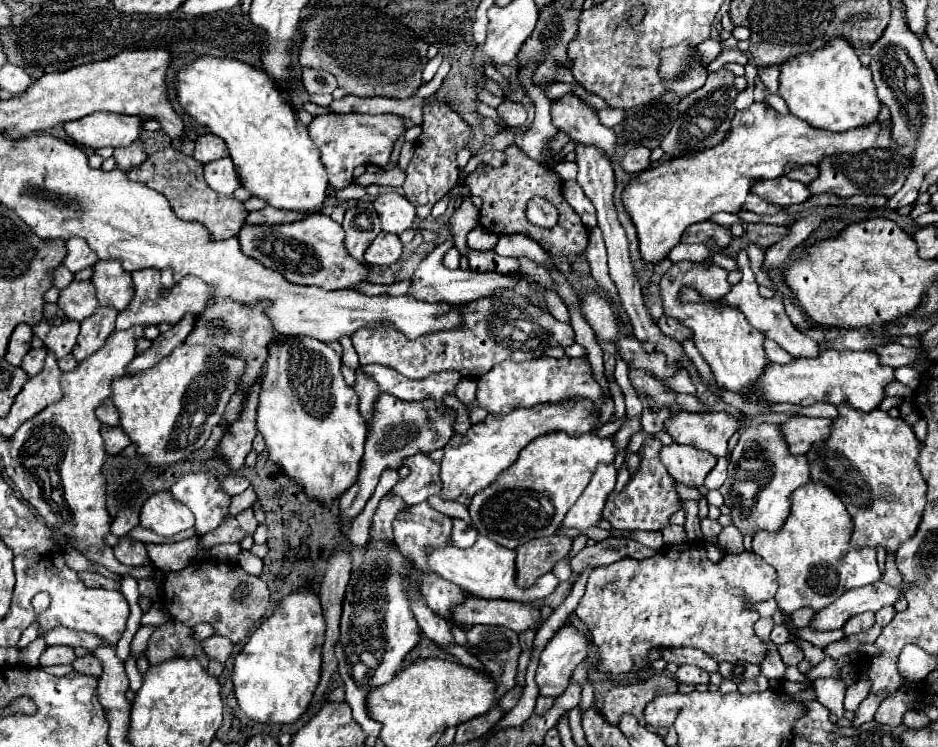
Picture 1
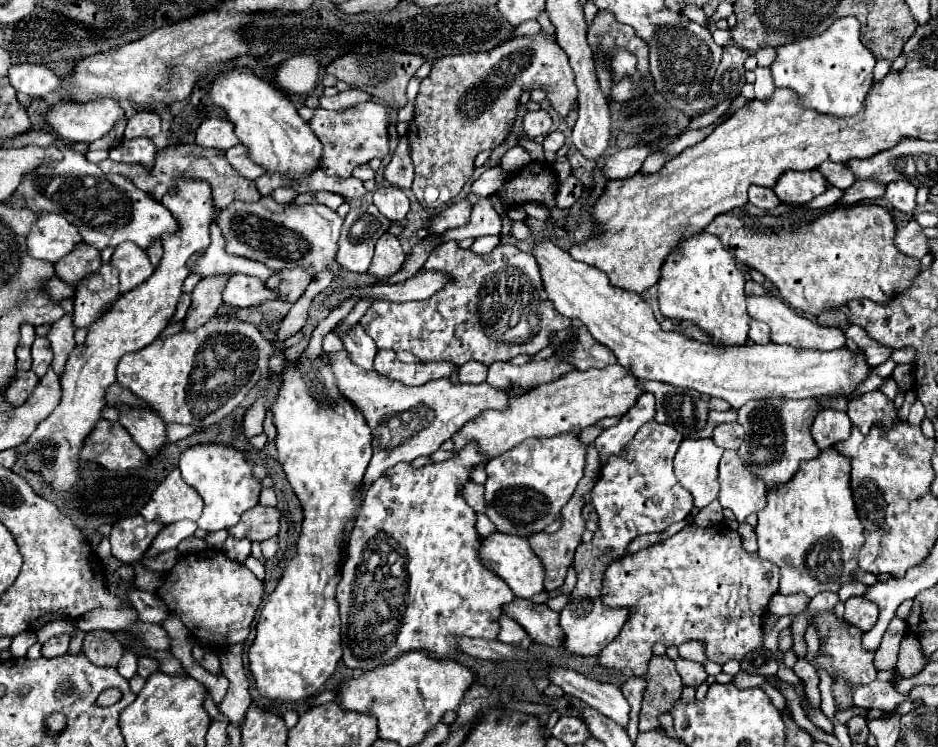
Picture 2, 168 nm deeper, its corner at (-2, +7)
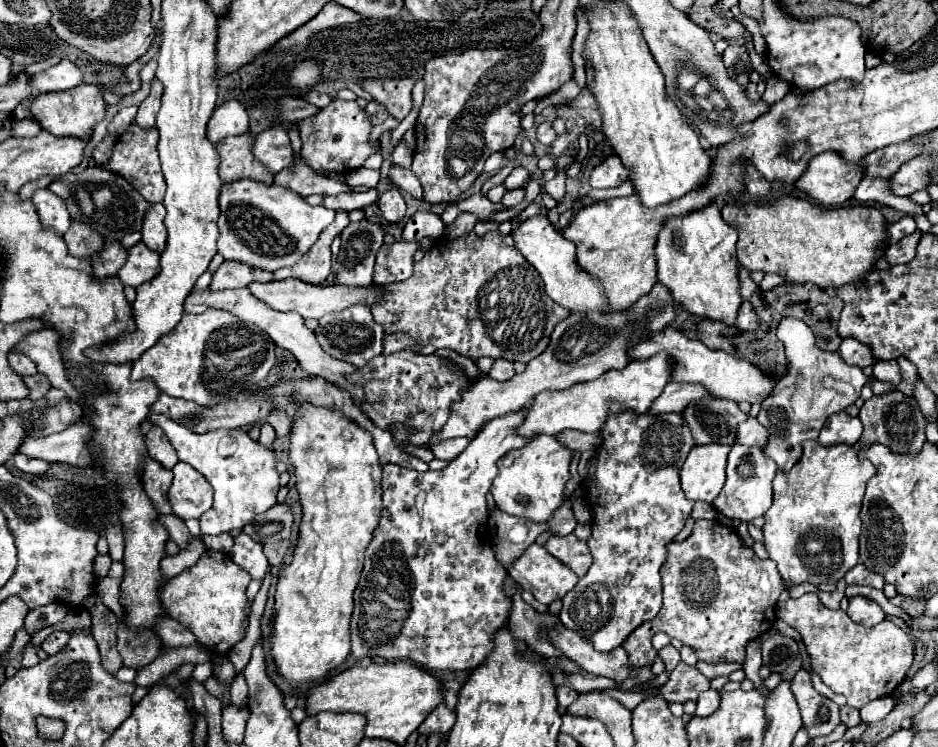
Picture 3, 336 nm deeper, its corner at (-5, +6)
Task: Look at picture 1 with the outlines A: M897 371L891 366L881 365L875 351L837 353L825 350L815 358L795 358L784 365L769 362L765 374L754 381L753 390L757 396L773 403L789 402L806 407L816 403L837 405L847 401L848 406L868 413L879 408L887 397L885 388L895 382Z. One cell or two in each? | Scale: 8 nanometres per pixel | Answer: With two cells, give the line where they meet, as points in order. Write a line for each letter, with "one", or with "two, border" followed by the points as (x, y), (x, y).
A: one

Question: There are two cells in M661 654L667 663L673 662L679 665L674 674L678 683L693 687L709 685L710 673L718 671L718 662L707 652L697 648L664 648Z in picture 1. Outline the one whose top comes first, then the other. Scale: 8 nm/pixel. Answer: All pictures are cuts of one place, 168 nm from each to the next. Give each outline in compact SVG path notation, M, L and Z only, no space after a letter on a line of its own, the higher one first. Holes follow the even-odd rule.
M664 648L661 651L662 658L669 662L681 665L697 665L704 668L709 673L718 671L718 662L709 656L707 652L697 648Z
M681 665L674 675L678 683L685 683L693 687L710 683L709 671L699 668L697 665Z

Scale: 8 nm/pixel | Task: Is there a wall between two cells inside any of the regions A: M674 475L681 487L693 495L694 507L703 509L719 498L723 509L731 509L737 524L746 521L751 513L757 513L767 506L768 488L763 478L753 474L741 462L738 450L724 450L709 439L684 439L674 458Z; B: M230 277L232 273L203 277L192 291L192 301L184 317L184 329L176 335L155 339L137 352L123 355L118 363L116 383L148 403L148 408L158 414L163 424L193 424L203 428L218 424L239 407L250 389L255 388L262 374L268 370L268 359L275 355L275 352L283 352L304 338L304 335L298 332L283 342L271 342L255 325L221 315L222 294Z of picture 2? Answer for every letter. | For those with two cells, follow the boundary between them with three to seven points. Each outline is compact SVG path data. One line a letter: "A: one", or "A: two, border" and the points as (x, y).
A: two, border (724, 450), (718, 464), (718, 497)
B: two, border (219, 313), (211, 316), (194, 329), (183, 329)

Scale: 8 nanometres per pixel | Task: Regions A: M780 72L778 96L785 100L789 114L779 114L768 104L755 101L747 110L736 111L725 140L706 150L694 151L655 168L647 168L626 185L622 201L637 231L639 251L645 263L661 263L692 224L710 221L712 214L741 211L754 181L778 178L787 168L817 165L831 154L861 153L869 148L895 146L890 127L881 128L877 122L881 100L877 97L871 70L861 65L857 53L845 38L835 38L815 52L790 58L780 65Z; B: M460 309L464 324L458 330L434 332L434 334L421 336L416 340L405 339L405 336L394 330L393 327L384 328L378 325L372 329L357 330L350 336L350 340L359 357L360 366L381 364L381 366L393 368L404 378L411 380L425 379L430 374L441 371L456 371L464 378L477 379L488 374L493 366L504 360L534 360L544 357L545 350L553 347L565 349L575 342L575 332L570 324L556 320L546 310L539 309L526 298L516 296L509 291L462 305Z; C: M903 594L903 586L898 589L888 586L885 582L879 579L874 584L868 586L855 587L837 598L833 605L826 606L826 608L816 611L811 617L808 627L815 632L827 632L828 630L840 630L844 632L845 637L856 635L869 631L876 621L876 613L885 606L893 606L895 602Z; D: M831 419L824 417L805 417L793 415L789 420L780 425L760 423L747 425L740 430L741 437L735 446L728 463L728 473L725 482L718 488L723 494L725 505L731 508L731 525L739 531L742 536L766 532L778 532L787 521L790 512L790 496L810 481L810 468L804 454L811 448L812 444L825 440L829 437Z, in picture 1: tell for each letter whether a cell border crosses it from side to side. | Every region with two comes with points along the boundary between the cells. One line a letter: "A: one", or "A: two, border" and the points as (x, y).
A: two, border (790, 113), (815, 128), (830, 132), (843, 132), (876, 121)
B: one
C: two, border (875, 613), (869, 610), (856, 613), (842, 628)
D: two, border (780, 425), (781, 438), (786, 444), (787, 450), (793, 454), (803, 455)

